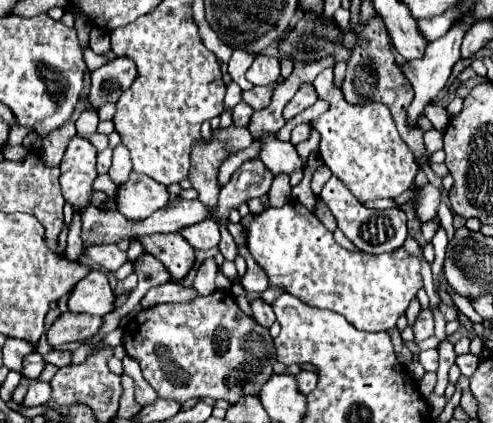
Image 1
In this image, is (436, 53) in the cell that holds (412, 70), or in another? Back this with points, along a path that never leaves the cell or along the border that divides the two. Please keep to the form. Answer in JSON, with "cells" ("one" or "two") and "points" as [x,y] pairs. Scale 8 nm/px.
{"cells":"one","points":[[426,64]]}

